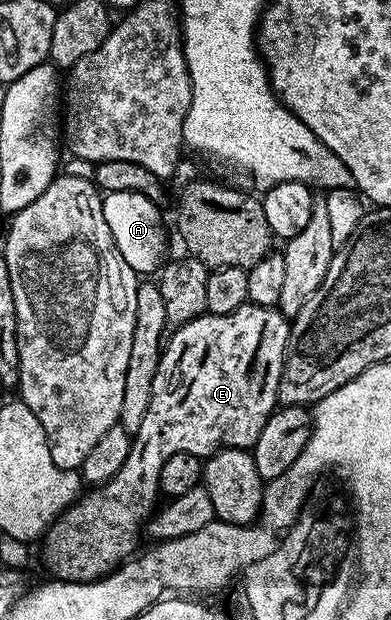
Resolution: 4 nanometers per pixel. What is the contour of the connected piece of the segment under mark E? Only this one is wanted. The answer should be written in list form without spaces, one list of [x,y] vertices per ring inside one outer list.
[[[251,304],[239,306],[234,312],[230,312],[229,314],[210,314],[205,312],[201,314],[200,317],[187,322],[186,325],[171,331],[170,337],[167,339],[166,345],[163,347],[160,355],[158,372],[154,372],[150,408],[146,408],[146,416],[142,416],[142,424],[132,439],[130,456],[126,456],[126,464],[122,464],[122,468],[108,482],[101,482],[95,488],[89,489],[92,490],[89,494],[87,494],[87,492],[81,493],[79,498],[52,522],[43,535],[44,562],[56,573],[53,575],[55,575],[59,581],[94,582],[97,578],[105,578],[106,575],[117,570],[120,566],[124,565],[125,562],[129,561],[129,559],[141,549],[140,532],[142,536],[142,531],[145,529],[146,523],[157,509],[158,502],[156,502],[156,498],[159,499],[161,497],[160,473],[162,472],[162,464],[166,464],[166,460],[170,460],[170,456],[174,456],[178,452],[193,452],[194,444],[192,444],[192,434],[212,434],[219,426],[224,425],[232,426],[232,430],[236,434],[255,436],[262,432],[266,420],[278,406],[276,393],[278,392],[278,380],[284,371],[284,355],[288,352],[289,333],[289,319],[285,318],[279,309],[271,306],[253,306]]]

